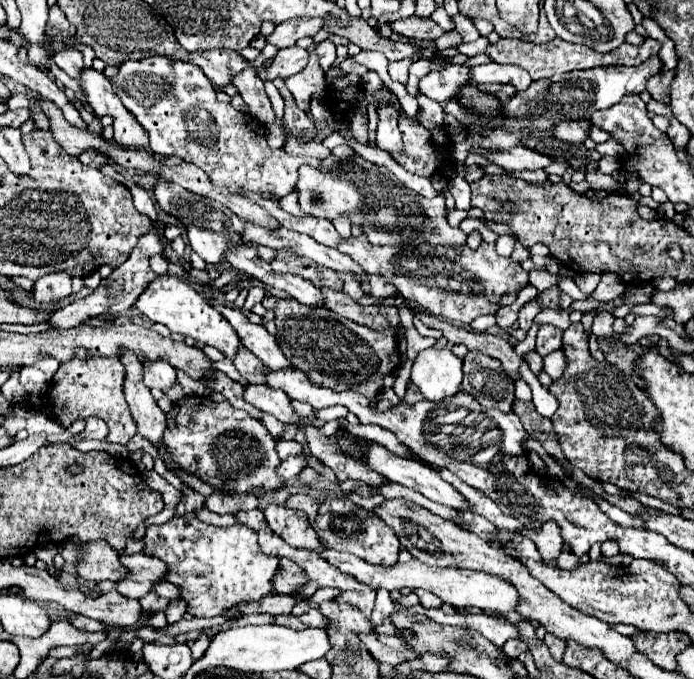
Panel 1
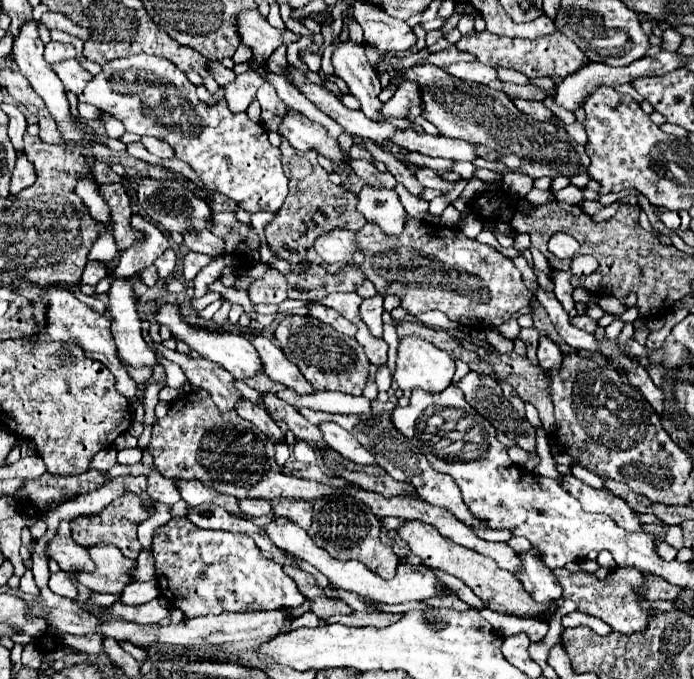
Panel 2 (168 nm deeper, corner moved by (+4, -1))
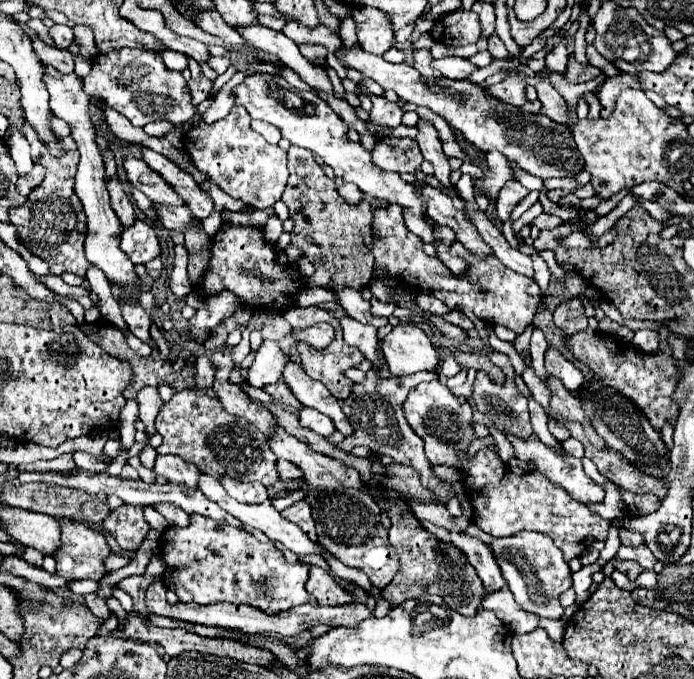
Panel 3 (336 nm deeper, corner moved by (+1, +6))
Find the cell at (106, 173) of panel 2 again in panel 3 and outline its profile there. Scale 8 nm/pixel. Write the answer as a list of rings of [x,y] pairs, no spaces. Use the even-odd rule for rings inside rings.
[[[113,173],[107,181],[107,189],[109,189],[109,195],[111,195],[111,205],[113,205],[113,211],[117,213],[117,217],[121,219],[123,227],[131,227],[135,223],[135,209],[133,209],[133,203],[129,201],[129,195],[125,193],[123,189],[123,183],[119,181],[119,175]]]

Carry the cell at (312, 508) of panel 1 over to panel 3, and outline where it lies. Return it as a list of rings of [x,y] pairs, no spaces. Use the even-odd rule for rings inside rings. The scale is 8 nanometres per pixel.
[[[295,501],[291,507],[283,509],[281,515],[285,515],[285,519],[297,523],[309,539],[317,541],[317,531],[315,531],[315,523],[313,523],[313,517],[311,517],[311,505],[307,501]]]

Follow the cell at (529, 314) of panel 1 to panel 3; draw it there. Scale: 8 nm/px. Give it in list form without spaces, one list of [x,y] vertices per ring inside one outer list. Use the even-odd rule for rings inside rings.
[[[535,329],[533,335],[531,335],[531,363],[533,363],[533,369],[539,377],[545,377],[545,367],[543,367],[543,353],[547,349],[547,341],[545,341],[545,333],[541,329]]]

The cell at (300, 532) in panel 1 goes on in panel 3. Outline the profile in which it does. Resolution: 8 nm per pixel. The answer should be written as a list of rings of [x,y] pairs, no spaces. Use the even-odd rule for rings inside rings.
[[[221,479],[221,485],[225,487],[225,491],[241,501],[241,503],[261,503],[265,501],[265,487],[261,483],[241,483],[241,481],[233,481],[233,479]]]

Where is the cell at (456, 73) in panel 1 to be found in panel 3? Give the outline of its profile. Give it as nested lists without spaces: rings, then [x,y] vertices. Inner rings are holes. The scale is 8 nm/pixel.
[[[357,84],[357,89],[360,94],[365,91],[373,103],[371,107],[371,123],[377,127],[377,125],[389,125],[389,127],[397,127],[401,123],[401,117],[405,113],[405,109],[397,103],[391,103],[379,95],[373,95],[369,93],[367,89],[363,88],[362,84]]]

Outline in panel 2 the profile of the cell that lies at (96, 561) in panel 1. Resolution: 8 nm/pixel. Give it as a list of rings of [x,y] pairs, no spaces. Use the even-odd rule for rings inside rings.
[[[56,534],[48,542],[46,556],[68,574],[74,574],[78,570],[94,570],[94,562],[90,562],[88,548],[78,546],[72,538],[62,538]]]

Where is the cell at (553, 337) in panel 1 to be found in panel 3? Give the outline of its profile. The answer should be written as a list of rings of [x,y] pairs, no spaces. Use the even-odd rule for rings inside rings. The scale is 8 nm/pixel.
[[[549,347],[545,351],[545,369],[547,369],[549,375],[561,379],[563,385],[569,391],[579,391],[583,387],[581,383],[585,379],[581,375],[581,371],[569,359],[565,359],[565,355],[559,349],[555,349],[555,347]]]

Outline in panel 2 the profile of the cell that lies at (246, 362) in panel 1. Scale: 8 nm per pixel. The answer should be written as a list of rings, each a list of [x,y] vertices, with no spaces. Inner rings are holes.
[[[260,372],[260,374],[256,374],[254,378],[250,378],[250,380],[246,380],[246,384],[250,386],[250,388],[254,388],[254,390],[258,390],[260,394],[266,394],[266,392],[280,392],[284,386],[282,384],[278,384],[278,382],[274,382],[274,380],[270,380],[264,372]]]

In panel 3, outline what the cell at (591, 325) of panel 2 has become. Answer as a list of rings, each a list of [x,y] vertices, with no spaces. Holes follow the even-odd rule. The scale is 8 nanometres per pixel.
[[[571,297],[565,303],[557,305],[557,309],[553,313],[553,321],[567,335],[575,335],[575,331],[587,329],[587,315],[585,315],[585,307],[583,307],[581,299]]]

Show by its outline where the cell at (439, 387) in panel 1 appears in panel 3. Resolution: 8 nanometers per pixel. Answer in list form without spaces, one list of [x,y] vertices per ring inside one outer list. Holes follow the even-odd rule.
[[[397,325],[385,337],[383,355],[391,375],[411,375],[417,371],[435,371],[439,351],[433,347],[423,329],[415,325]]]

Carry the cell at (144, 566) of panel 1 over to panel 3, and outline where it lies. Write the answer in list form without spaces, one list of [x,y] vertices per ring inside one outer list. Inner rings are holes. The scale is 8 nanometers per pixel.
[[[75,521],[61,525],[61,549],[55,553],[57,575],[67,579],[95,579],[107,575],[105,559],[111,555],[107,537]]]

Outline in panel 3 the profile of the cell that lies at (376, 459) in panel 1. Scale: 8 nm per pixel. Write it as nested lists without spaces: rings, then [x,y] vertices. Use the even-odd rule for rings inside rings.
[[[305,407],[305,411],[299,413],[299,421],[303,427],[313,429],[315,433],[321,433],[325,437],[333,435],[337,429],[333,427],[333,421],[327,415],[321,415],[319,411],[313,411],[313,407]]]

